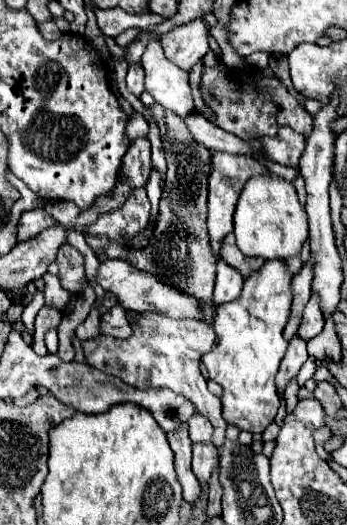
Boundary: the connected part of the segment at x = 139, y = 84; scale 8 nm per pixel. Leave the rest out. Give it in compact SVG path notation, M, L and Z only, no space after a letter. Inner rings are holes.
M134 63L128 67L128 75L126 75L126 83L128 89L138 97L144 91L144 67L140 63Z

